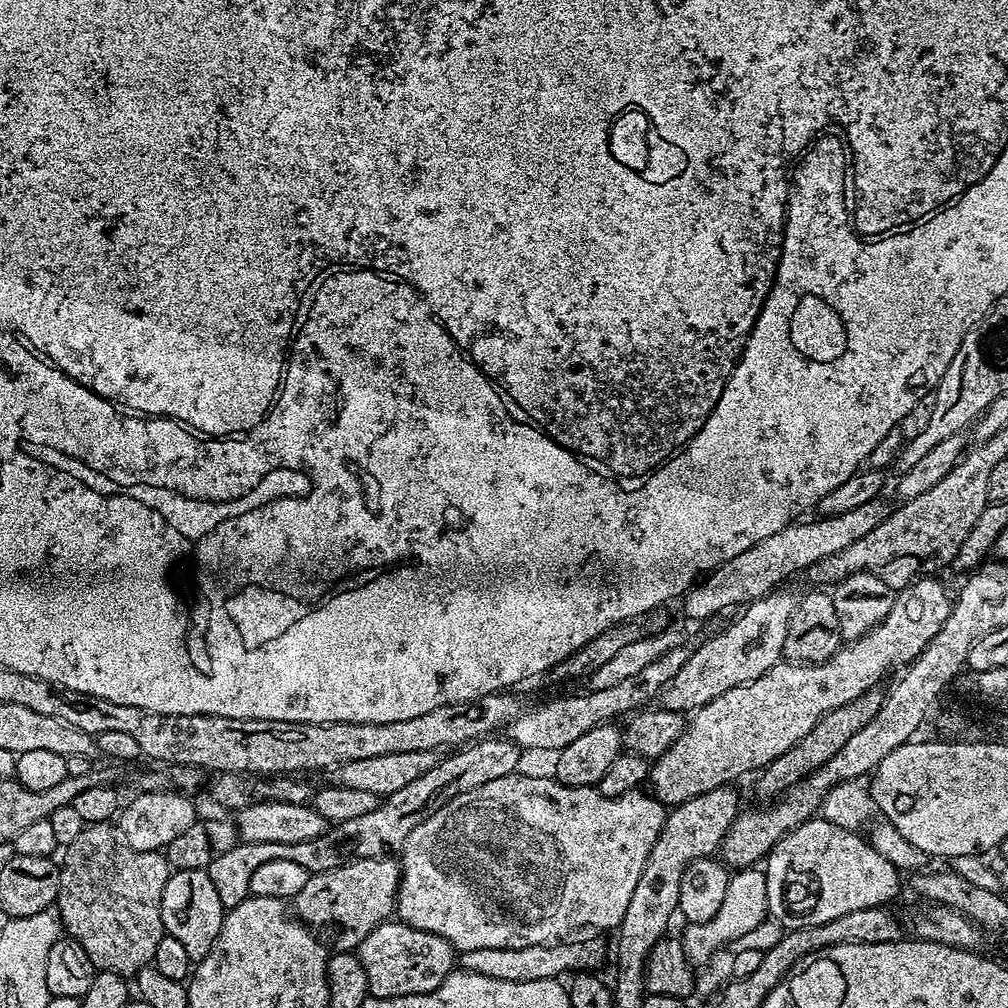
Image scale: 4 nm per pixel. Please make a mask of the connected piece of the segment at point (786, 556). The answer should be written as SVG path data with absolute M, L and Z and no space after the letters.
M877 498L854 510L846 510L846 514L815 518L809 524L793 522L787 524L778 534L770 534L770 538L762 538L750 550L742 550L734 558L730 558L714 572L707 573L699 582L692 585L682 597L684 612L692 620L704 620L722 608L734 608L753 604L756 600L775 592L787 576L795 572L807 573L808 568L817 564L830 554L838 554L838 550L846 550L846 546L858 542L858 538L866 538L874 526L881 524L892 513L893 505L887 504L884 498Z

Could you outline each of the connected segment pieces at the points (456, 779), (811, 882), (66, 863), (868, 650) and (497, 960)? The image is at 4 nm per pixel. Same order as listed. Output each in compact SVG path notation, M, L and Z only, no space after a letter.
M481 738L445 755L430 770L426 770L422 778L414 778L414 782L402 786L402 790L383 797L376 808L370 810L370 814L361 814L358 818L331 825L321 836L310 842L237 842L233 848L226 850L226 854L214 858L214 862L210 862L207 869L210 882L214 882L214 890L218 890L218 898L222 898L222 906L227 910L247 900L255 870L258 866L275 859L290 859L292 862L298 862L299 866L304 866L309 873L313 873L334 870L352 860L388 856L391 848L399 849L410 830L418 826L418 822L437 805L450 802L458 794L466 794L486 782L494 782L494 778L511 776L519 769L516 767L520 764L521 748L507 738L492 739L496 738Z
M823 818L807 820L802 826L786 833L768 853L762 871L766 878L769 917L788 930L818 926L822 922L842 918L842 914L851 914L854 910L891 905L891 900L900 892L902 879L900 869L882 858L878 850L871 848L859 831L834 826L834 822Z
M111 823L106 824L89 824L85 827L82 834L78 834L78 838L74 838L74 842L70 842L63 849L64 860L60 864L60 893L54 905L60 914L60 923L63 931L67 933L71 939L78 941L82 946L82 950L86 950L86 958L90 958L90 962L101 972L113 972L125 978L135 977L136 973L142 968L149 967L154 958L154 950L158 950L158 942L162 942L165 936L164 923L162 922L162 890L166 886L170 875L170 865L168 857L163 851L158 852L139 852L124 843L123 839L118 835L117 829Z
M917 578L904 589L895 593L892 605L890 606L890 614L886 614L886 618L882 618L882 622L878 622L878 626L874 626L863 636L857 640L849 640L841 648L839 648L832 657L826 662L821 664L793 664L791 662L781 662L776 664L770 670L766 670L766 674L762 674L762 678L754 678L754 682L749 684L743 684L738 686L734 690L726 690L726 694L718 694L718 698L714 698L710 702L706 702L706 706L697 708L695 712L691 713L687 717L682 734L675 742L666 749L666 751L657 757L656 760L651 761L650 771L647 776L647 783L652 783L650 787L651 795L655 796L661 804L665 806L675 806L686 802L690 798L698 798L698 794L706 794L710 790L715 788L722 788L731 785L732 780L736 780L739 776L744 776L747 772L755 773L757 770L763 770L770 762L774 762L774 758L778 758L782 754L786 754L786 750L790 750L797 744L802 738L806 738L806 734L810 732L821 718L830 711L831 708L837 708L838 706L844 706L846 702L854 702L854 698L858 698L862 693L869 691L873 687L872 684L879 676L884 676L892 667L903 669L916 659L916 656L922 654L923 648L927 646L932 638L938 633L938 630L942 629L943 623L946 622L946 618L950 617L953 597L949 594L942 585L936 580L928 580L929 578Z
M592 938L590 940L560 940L551 944L538 946L510 947L497 949L472 950L459 953L458 964L463 971L483 974L497 978L498 981L528 982L559 979L562 974L577 971L595 971L604 960L603 944Z

